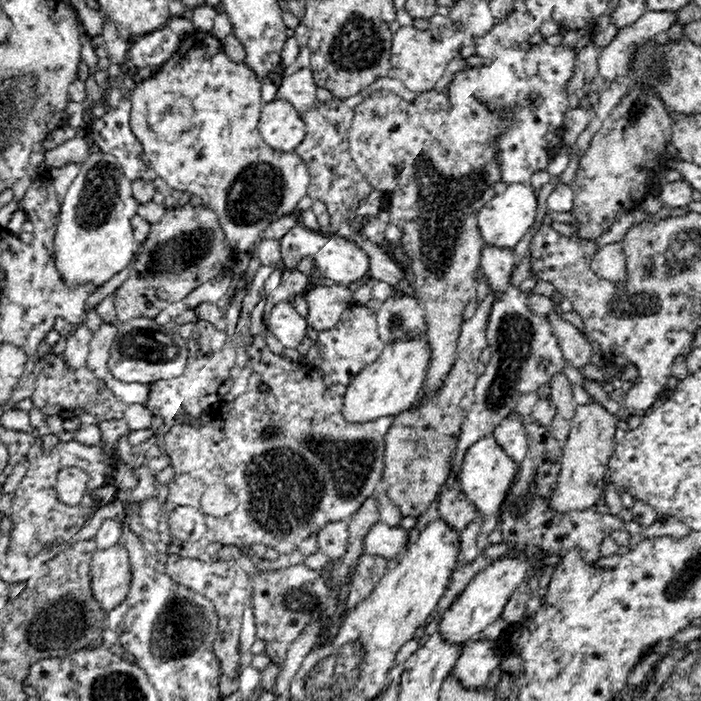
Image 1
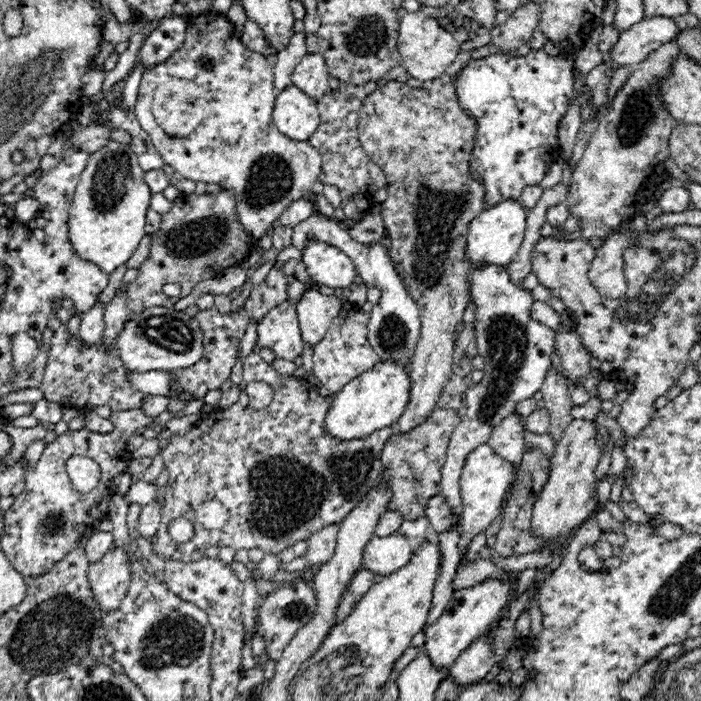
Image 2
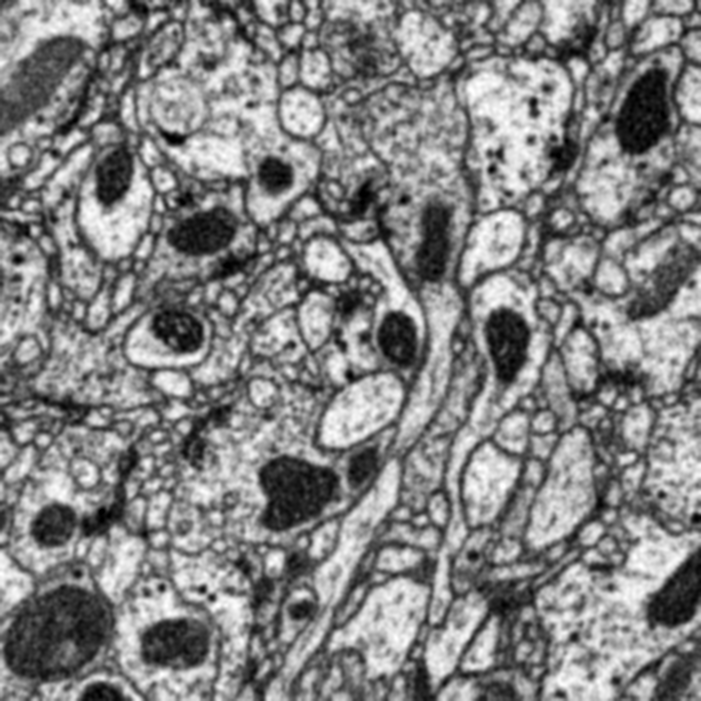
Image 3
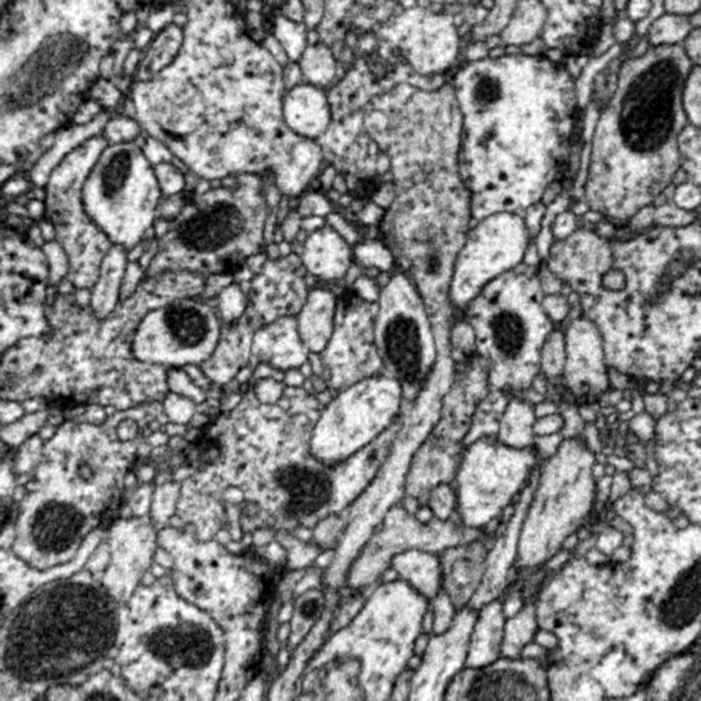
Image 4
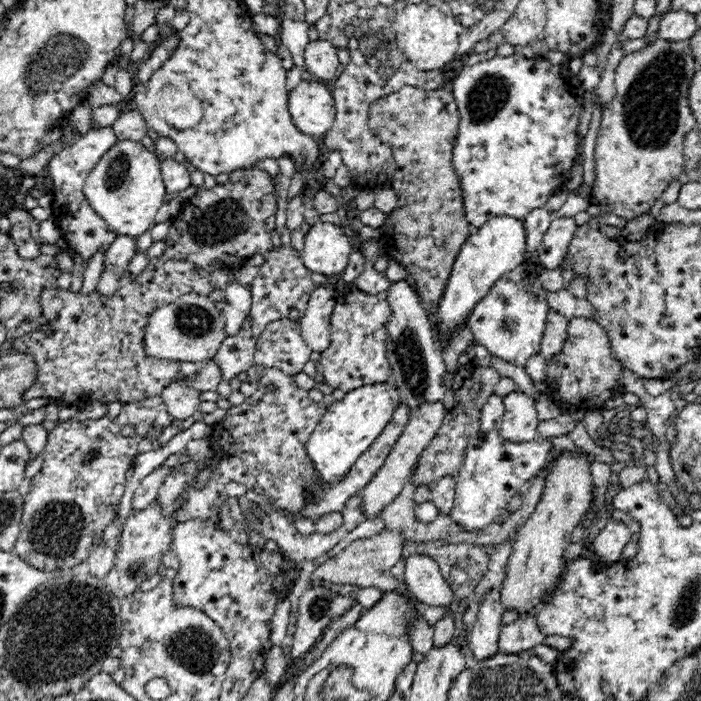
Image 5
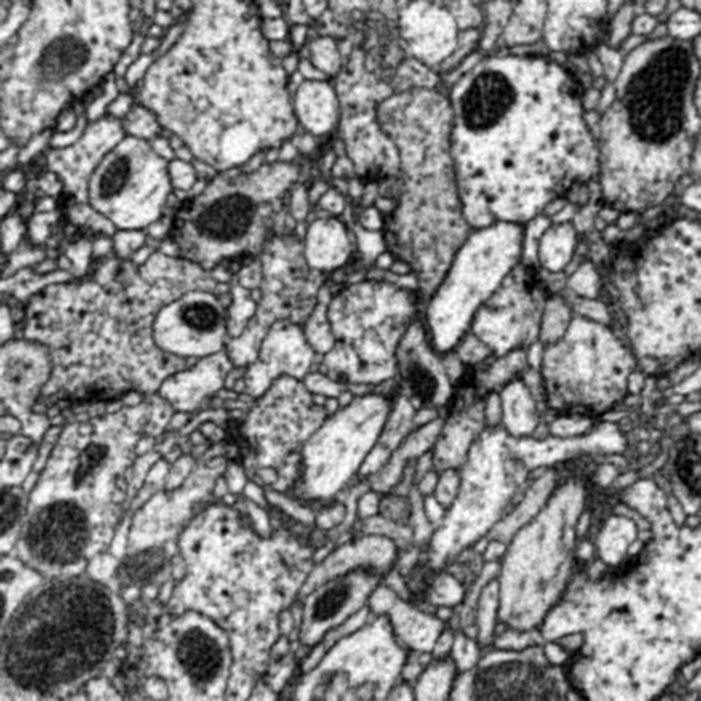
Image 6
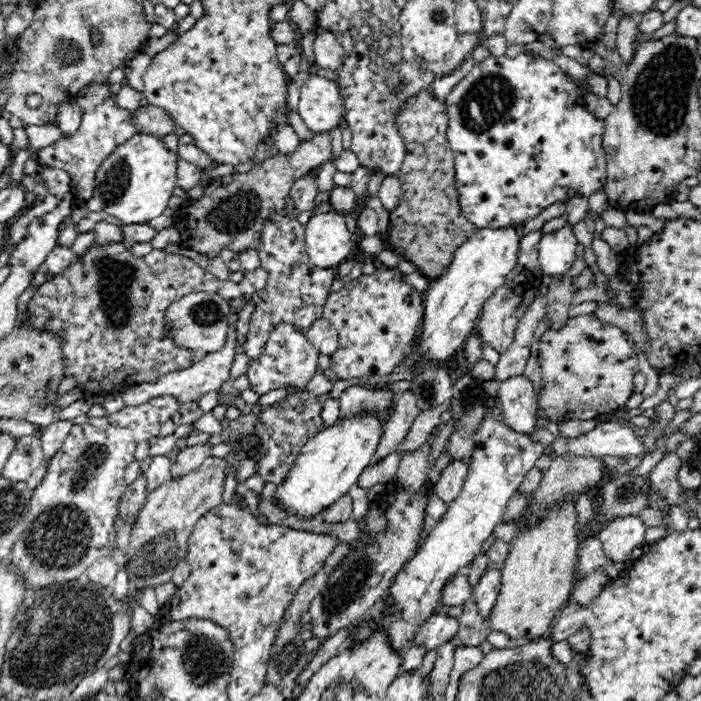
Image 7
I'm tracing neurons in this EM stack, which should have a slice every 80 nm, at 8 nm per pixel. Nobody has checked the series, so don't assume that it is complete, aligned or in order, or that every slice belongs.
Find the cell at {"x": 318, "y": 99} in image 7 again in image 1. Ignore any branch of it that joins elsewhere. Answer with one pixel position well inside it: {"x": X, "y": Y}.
{"x": 281, "y": 126}

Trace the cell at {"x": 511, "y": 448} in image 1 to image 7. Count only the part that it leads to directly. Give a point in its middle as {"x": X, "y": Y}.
{"x": 518, "y": 397}

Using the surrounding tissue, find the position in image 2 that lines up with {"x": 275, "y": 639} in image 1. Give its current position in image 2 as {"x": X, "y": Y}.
{"x": 266, "y": 648}

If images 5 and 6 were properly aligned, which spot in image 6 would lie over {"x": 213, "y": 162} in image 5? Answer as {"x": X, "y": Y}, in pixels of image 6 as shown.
{"x": 213, "y": 162}

